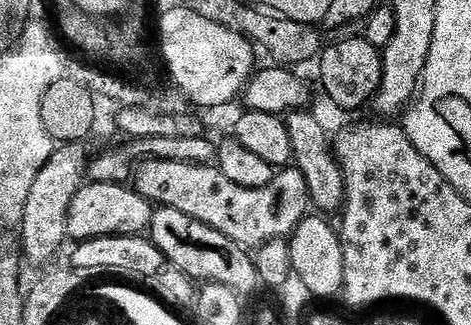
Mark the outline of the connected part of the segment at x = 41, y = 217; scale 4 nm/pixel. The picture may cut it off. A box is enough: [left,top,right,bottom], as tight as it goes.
[20,145,88,266]

